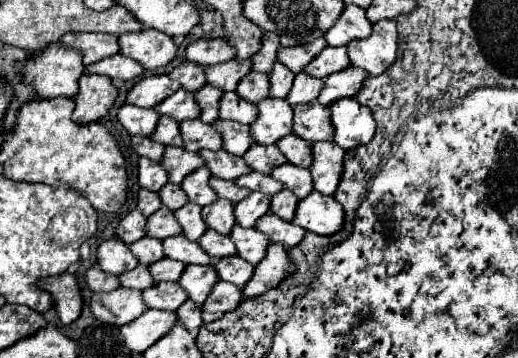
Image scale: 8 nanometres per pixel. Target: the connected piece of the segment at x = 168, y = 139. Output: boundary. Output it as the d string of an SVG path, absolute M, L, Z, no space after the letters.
M160 117L156 133L150 139L156 143L162 143L162 145L178 145L182 141L180 139L180 123L172 117Z

